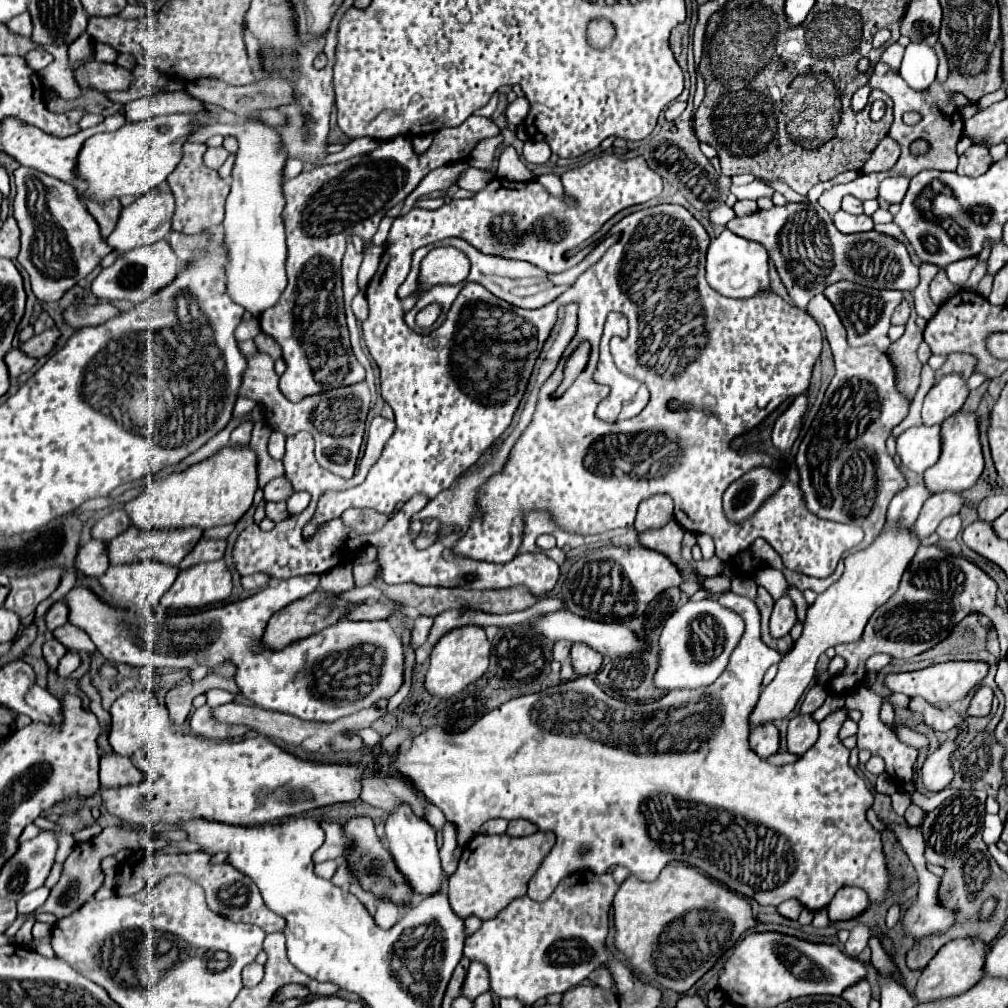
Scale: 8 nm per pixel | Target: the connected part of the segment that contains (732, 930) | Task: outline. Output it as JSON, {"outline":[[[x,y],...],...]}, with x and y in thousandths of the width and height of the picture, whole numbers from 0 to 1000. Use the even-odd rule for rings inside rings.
{"outline":[[[679,856],[661,858],[651,874],[635,874],[625,868],[609,890],[609,916],[611,939],[625,953],[627,961],[641,973],[657,981],[667,981],[675,987],[681,985],[696,967],[700,967],[710,953],[738,930],[740,924],[752,918],[740,890],[722,884],[716,876]]]}

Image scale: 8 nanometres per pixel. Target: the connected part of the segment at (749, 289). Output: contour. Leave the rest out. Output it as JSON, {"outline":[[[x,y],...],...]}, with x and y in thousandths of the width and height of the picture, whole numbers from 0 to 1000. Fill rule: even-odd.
{"outline":[[[718,227],[712,235],[704,239],[702,255],[700,255],[700,277],[706,287],[716,291],[718,295],[726,297],[742,297],[750,295],[754,289],[764,289],[764,275],[762,275],[762,251],[760,247],[750,241],[736,237],[722,227]]]}

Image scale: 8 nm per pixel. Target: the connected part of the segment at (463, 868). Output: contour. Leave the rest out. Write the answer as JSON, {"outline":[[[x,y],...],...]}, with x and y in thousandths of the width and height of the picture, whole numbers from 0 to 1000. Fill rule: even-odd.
{"outline":[[[534,824],[524,830],[506,830],[502,826],[500,828],[472,828],[460,840],[454,864],[446,872],[446,900],[448,900],[448,904],[458,912],[462,912],[464,908],[474,908],[476,912],[492,910],[502,898],[506,898],[506,894],[522,888],[522,880],[524,880],[526,870],[532,866],[538,852],[550,840],[550,834],[552,834],[552,830],[546,824],[542,824],[542,826]]]}

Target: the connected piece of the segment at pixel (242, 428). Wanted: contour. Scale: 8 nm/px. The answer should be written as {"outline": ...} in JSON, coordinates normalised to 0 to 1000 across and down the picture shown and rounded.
{"outline":[[[244,418],[240,422],[236,422],[230,432],[228,432],[228,439],[230,441],[246,441],[248,439],[248,430],[250,430],[250,420]]]}

